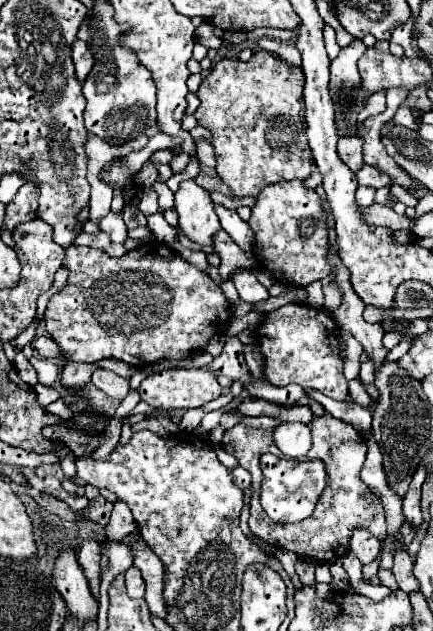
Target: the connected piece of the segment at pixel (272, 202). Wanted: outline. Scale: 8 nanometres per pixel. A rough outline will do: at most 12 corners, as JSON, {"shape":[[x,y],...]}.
{"shape":[[303,180],[261,190],[255,256],[287,286],[323,280],[327,216]]}

